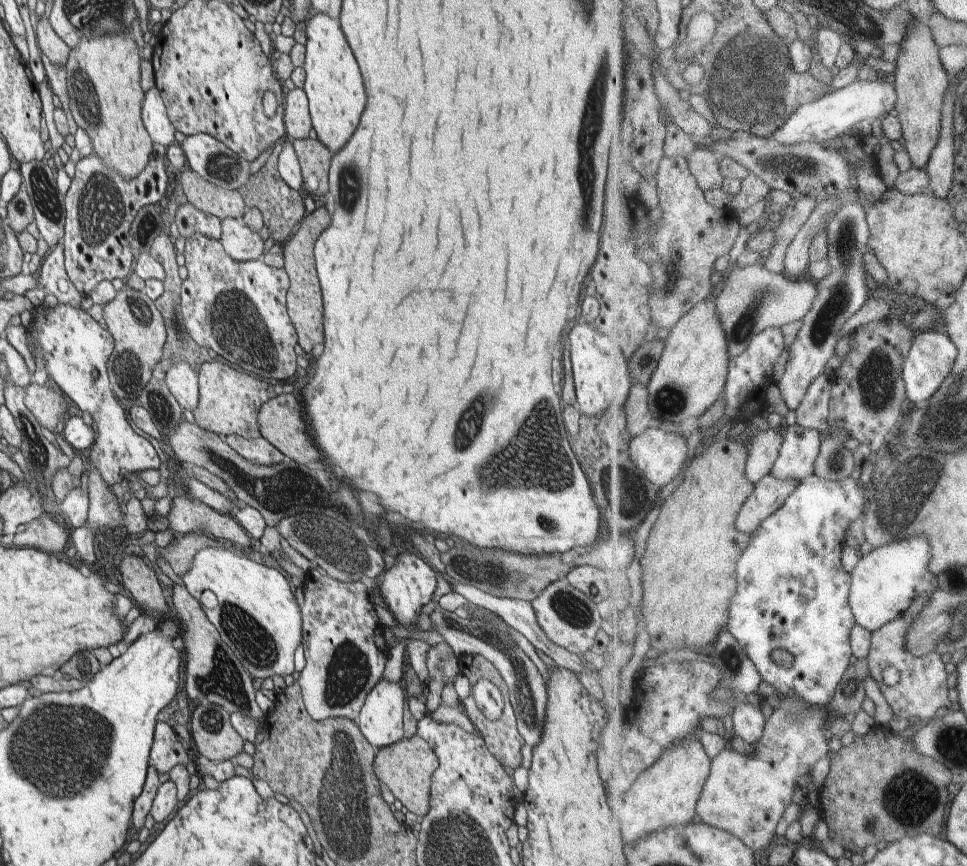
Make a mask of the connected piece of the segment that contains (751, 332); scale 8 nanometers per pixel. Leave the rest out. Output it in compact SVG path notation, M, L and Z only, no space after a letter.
M756 262L744 267L736 265L728 275L727 284L717 302L720 314L724 316L724 326L728 328L732 357L743 355L751 347L753 339L766 330L803 320L820 296L817 281L809 277L788 280L786 274L774 272L767 264Z

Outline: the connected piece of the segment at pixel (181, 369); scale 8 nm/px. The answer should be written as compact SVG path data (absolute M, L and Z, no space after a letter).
M175 359L170 369L166 372L166 386L178 401L182 410L194 412L198 406L199 378L192 366L186 360Z

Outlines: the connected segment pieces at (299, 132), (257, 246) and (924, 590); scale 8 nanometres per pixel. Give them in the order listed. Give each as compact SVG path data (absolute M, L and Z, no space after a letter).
M295 88L285 91L284 122L286 136L295 139L308 137L312 129L311 116L309 113L309 100L303 89Z
M226 217L221 221L221 228L220 244L236 262L256 260L264 254L264 240L243 219Z
M926 535L886 544L864 555L853 572L851 601L857 621L875 632L904 616L920 596L940 589L940 577L931 569L933 560L934 546Z

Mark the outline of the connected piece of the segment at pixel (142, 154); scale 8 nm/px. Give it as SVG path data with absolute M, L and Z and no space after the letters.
M129 29L78 40L65 64L70 112L77 126L88 132L96 156L126 180L136 178L148 166L154 153L153 140L141 117L144 102L141 60Z

